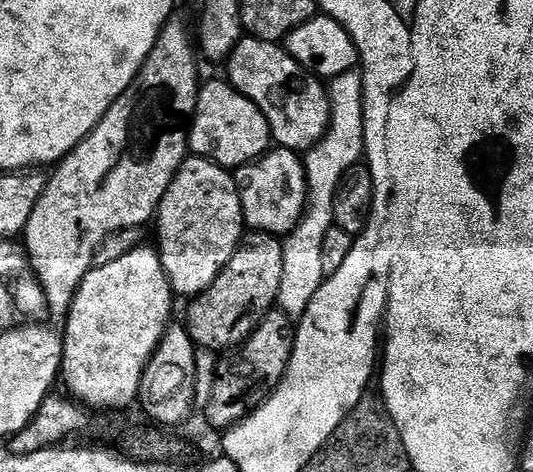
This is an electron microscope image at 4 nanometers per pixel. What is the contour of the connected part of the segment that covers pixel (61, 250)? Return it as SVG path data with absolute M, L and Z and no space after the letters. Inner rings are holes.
M178 19L168 21L133 83L112 103L95 130L54 166L55 174L44 184L33 215L29 215L27 228L21 234L26 260L47 296L50 316L66 318L83 276L93 268L95 253L109 233L146 226L146 221L156 216L162 197L189 156L189 130L201 88L195 57L197 49L192 34L191 37L187 34Z

